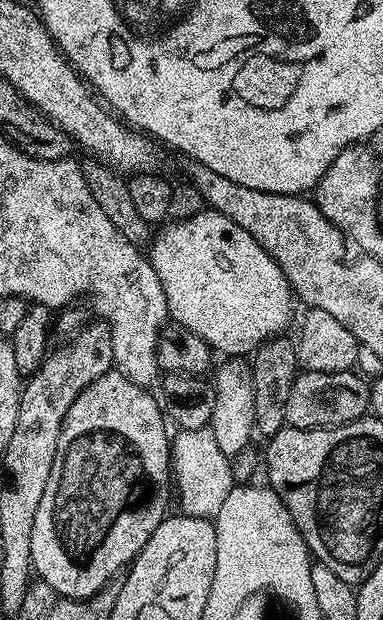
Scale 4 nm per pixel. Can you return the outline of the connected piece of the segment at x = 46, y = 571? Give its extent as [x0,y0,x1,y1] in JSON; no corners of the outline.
[30,371,172,601]

